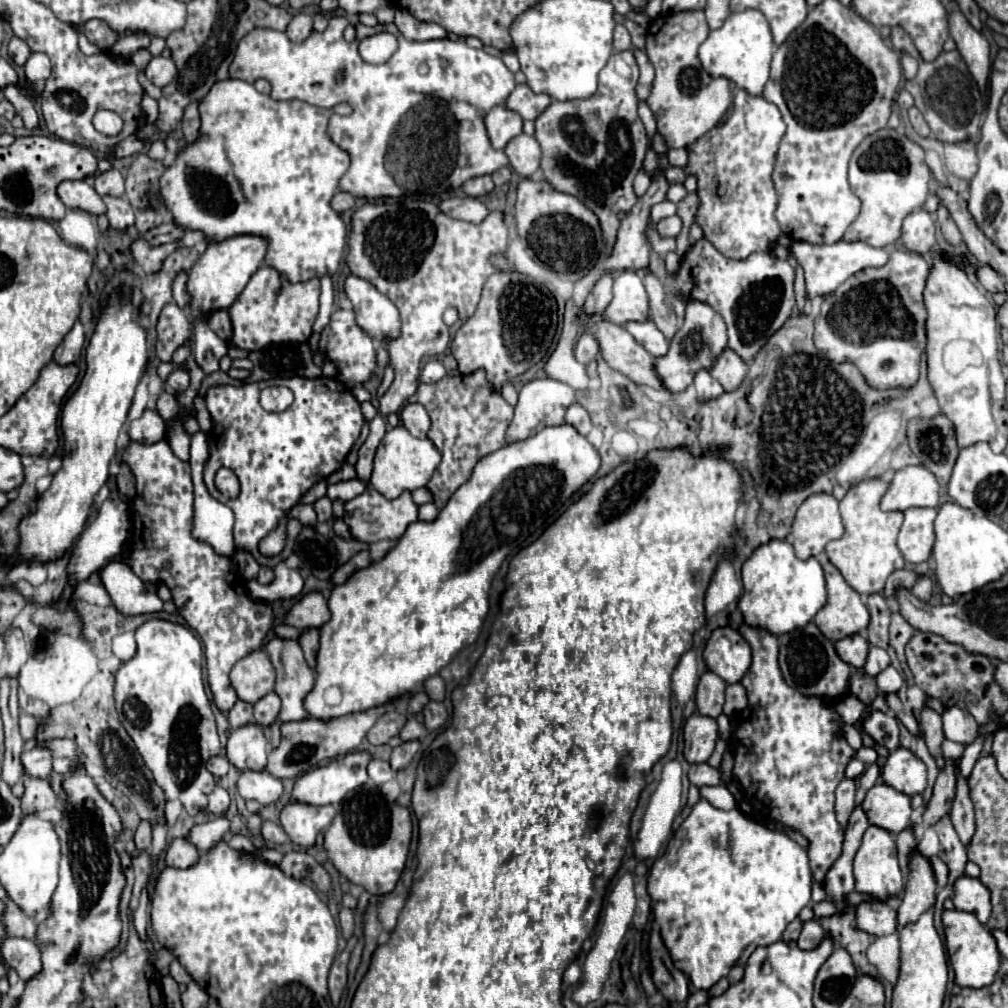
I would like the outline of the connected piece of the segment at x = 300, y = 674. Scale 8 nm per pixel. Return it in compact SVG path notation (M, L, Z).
M274 636L274 638L270 638L270 640L266 642L264 650L268 652L268 656L270 656L270 660L272 660L274 668L276 668L276 688L274 688L274 690L276 690L276 694L282 698L280 716L278 716L278 720L276 720L274 726L272 726L272 746L278 746L278 742L280 742L278 726L280 726L282 722L308 718L302 700L304 700L304 696L306 696L306 694L312 690L312 686L314 686L314 672L312 672L312 668L306 664L304 652L302 652L298 640L284 640L284 638Z

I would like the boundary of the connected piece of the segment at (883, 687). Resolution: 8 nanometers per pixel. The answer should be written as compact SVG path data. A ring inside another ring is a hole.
M888 666L886 670L882 670L876 676L876 682L878 682L878 690L880 692L898 692L900 686L904 684L904 678L896 672L896 668Z

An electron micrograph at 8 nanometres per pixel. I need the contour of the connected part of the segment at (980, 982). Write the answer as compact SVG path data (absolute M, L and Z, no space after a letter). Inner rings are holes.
M946 910L942 914L942 922L946 932L946 952L956 974L956 984L962 988L982 988L992 984L1002 962L1002 954L996 946L996 938L992 936L992 932L984 924L980 924L974 914L960 910Z

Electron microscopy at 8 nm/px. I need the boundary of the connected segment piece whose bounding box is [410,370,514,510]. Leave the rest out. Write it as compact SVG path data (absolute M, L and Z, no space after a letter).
M482 370L472 374L444 376L434 384L420 384L416 394L410 396L410 402L420 402L432 420L428 438L434 440L436 448L440 450L442 462L426 486L432 492L438 510L442 510L450 496L470 478L476 462L506 444L504 432L514 408L488 384Z

